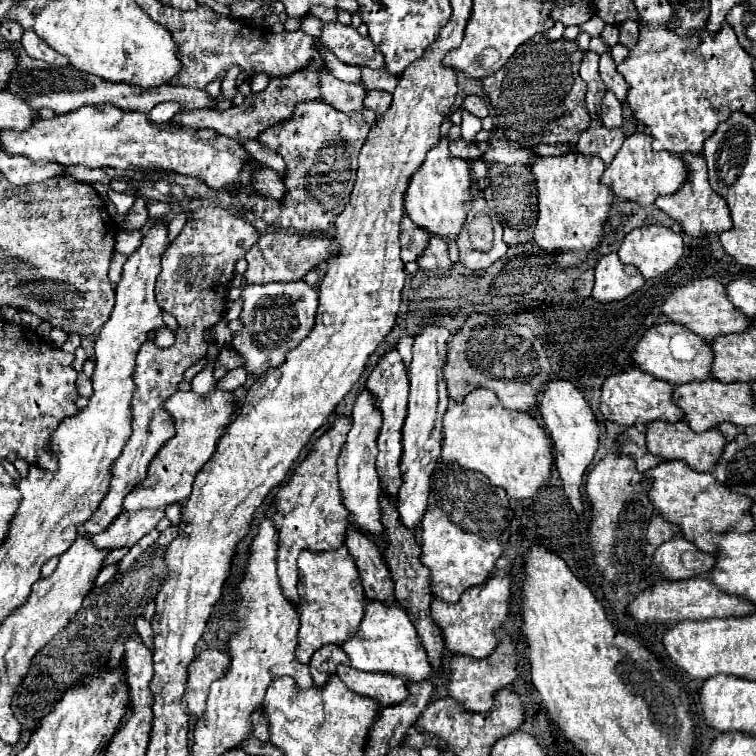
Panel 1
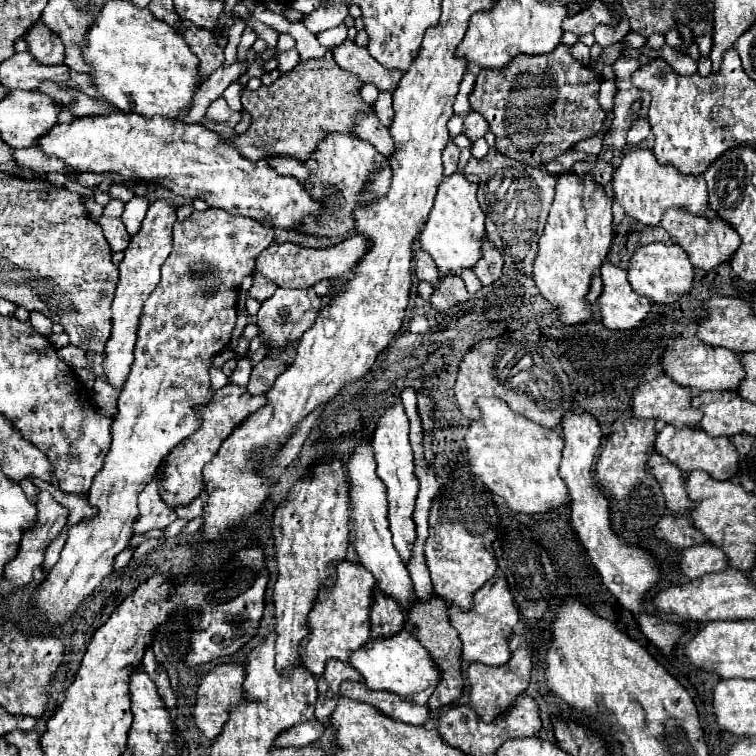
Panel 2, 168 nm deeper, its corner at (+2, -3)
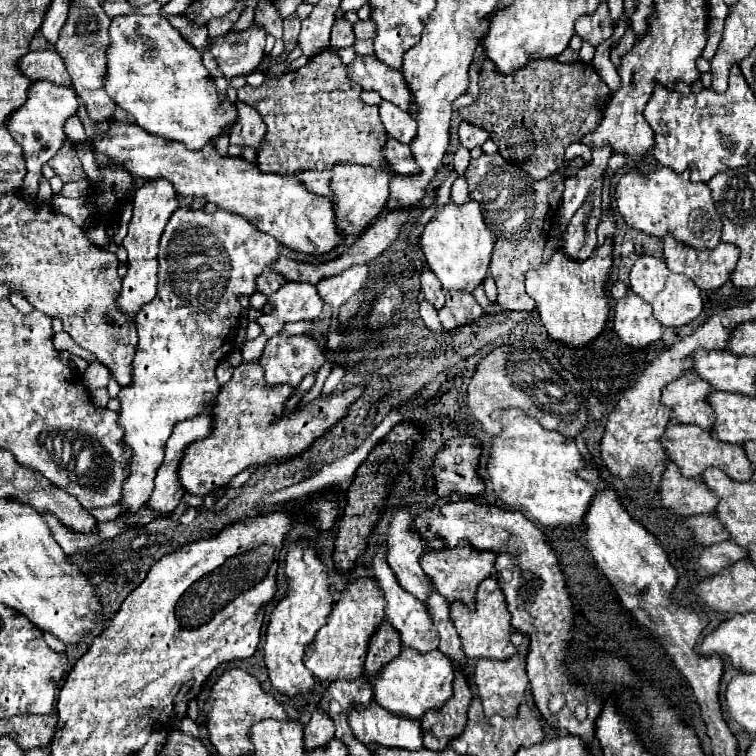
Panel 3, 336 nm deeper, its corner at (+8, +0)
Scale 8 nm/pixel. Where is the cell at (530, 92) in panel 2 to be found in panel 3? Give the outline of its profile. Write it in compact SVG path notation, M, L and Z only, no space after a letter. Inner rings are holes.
M556 58L530 60L512 74L496 72L491 60L480 68L480 92L476 100L460 110L460 116L490 132L504 160L526 170L534 180L542 180L564 164L568 144L580 140L600 124L600 112L608 100L610 88L586 62L558 62Z

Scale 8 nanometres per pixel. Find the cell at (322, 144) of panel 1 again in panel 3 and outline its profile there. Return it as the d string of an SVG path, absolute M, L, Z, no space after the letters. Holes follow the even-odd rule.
M336 164L330 170L332 178L330 178L330 188L334 192L332 204L336 208L336 220L344 222L344 230L346 234L360 234L370 222L372 218L378 216L380 208L384 208L386 200L388 200L388 182L390 182L390 174L388 170L382 168L372 168L372 166L360 166L360 164Z

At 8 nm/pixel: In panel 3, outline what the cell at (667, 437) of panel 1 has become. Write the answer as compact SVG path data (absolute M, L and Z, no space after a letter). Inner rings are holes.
M670 424L664 432L664 436L660 438L660 444L664 446L668 458L680 468L680 472L686 476L686 478L698 478L702 474L704 468L708 466L716 466L720 468L722 472L726 472L732 480L738 480L738 482L744 482L744 480L750 480L752 476L752 466L748 462L748 458L744 456L744 450L742 446L738 444L728 444L728 442L720 442L716 438L712 438L710 430L704 430L700 426L692 426L692 424Z

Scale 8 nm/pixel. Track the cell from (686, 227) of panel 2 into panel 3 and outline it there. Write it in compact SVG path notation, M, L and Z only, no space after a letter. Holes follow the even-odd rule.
M666 234L664 244L664 262L676 274L688 276L698 288L716 290L728 278L738 260L736 244L720 242L716 248L698 250L678 242L674 236Z

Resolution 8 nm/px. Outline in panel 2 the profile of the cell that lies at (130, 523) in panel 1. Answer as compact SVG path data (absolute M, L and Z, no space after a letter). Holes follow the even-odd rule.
M150 481L146 485L142 495L138 497L138 507L140 507L140 517L134 523L134 533L138 535L150 529L164 529L178 519L174 509L162 501L156 481Z

